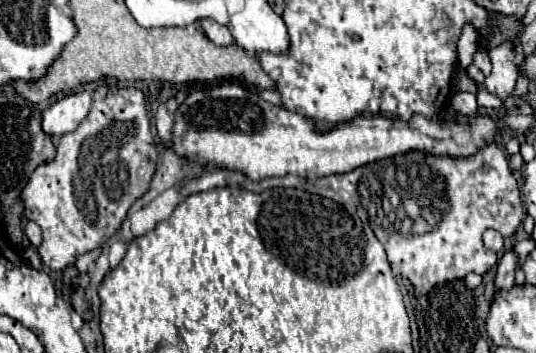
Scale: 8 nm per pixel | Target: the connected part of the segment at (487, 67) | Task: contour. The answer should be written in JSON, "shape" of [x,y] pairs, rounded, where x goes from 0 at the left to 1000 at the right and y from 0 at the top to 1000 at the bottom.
{"shape":[[[892,139],[892,147],[884,153],[884,187],[896,193],[910,215],[910,204],[918,198],[918,181],[914,181],[914,164],[907,142]]]}

